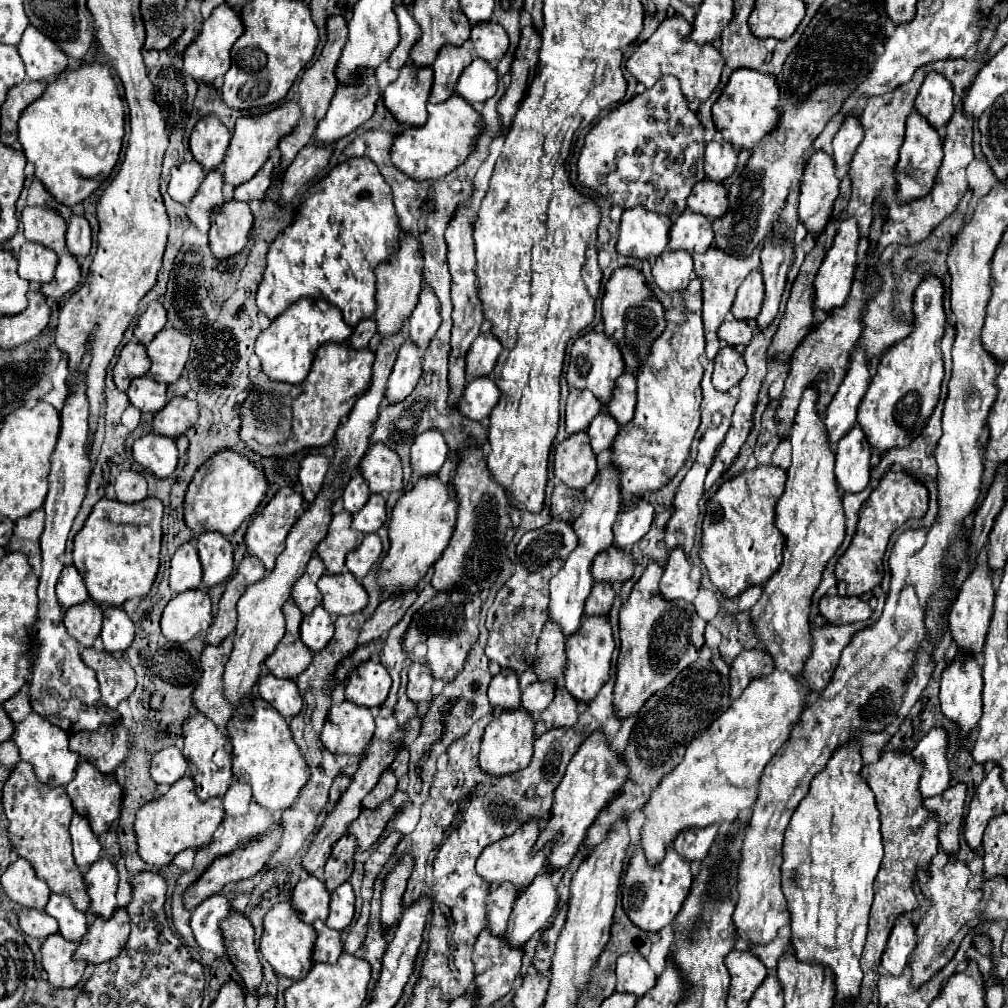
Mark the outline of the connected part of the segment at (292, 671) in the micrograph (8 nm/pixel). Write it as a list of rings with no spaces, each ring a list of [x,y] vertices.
[[[287,601],[283,605],[283,615],[287,621],[287,631],[275,653],[267,659],[267,667],[269,673],[279,679],[295,679],[301,671],[307,669],[313,653],[303,645],[303,641],[299,641],[299,621],[303,619],[299,607],[293,601]]]

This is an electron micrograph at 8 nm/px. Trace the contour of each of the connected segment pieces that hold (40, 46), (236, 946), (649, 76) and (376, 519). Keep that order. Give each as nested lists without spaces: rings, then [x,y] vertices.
[[[29,25],[19,43],[19,55],[31,81],[45,81],[67,69],[69,57],[41,31]]]
[[[231,909],[231,917],[219,925],[223,929],[223,943],[227,947],[227,955],[235,965],[237,973],[245,981],[249,993],[255,993],[263,973],[257,957],[257,949],[253,945],[253,927],[247,917],[235,909]]]
[[[675,15],[675,17],[667,17],[647,41],[637,45],[635,53],[629,57],[625,67],[645,87],[653,87],[657,83],[657,79],[661,79],[665,75],[673,75],[673,77],[679,79],[681,91],[683,91],[683,95],[689,103],[691,101],[703,103],[703,101],[709,99],[709,95],[715,91],[715,87],[721,81],[723,57],[709,43],[703,45],[703,47],[693,43],[691,25],[681,15]]]
[[[371,495],[367,505],[353,515],[353,529],[361,533],[375,533],[387,519],[385,513],[385,499],[381,495]]]

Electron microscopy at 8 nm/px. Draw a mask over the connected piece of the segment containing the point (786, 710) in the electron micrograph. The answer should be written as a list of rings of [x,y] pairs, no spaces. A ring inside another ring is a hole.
[[[773,671],[769,677],[763,679],[753,679],[751,685],[743,691],[743,695],[731,703],[731,707],[711,723],[711,727],[699,735],[691,745],[687,747],[687,753],[683,761],[671,771],[663,781],[651,791],[651,797],[647,805],[643,807],[645,813],[645,823],[641,827],[641,849],[647,857],[647,865],[659,865],[661,859],[665,857],[665,849],[673,839],[685,831],[685,829],[695,829],[695,827],[707,827],[707,825],[721,825],[721,823],[731,823],[739,811],[751,809],[757,799],[757,789],[759,789],[759,779],[765,769],[765,765],[773,759],[777,749],[789,739],[791,729],[795,727],[805,699],[809,695],[809,687],[805,685],[803,679],[791,677],[787,671]]]

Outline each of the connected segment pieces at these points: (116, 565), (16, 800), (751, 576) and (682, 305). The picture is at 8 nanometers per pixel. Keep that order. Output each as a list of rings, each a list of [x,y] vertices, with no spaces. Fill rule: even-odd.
[[[155,497],[139,503],[119,503],[101,499],[95,503],[83,529],[75,535],[73,565],[65,567],[57,581],[59,605],[69,609],[91,599],[99,605],[119,607],[127,599],[145,597],[151,591],[159,569],[163,505]],[[87,585],[87,589],[85,589]],[[89,591],[89,593],[87,593]]]
[[[19,761],[3,787],[3,809],[9,819],[9,835],[15,853],[31,863],[37,877],[47,881],[53,893],[65,895],[71,899],[75,909],[87,911],[89,897],[83,885],[83,875],[79,873],[69,839],[69,823],[73,817],[73,805],[65,787],[47,787],[37,781],[31,765]]]
[[[773,465],[755,467],[749,473],[741,473],[739,477],[725,481],[719,487],[719,491],[707,501],[705,517],[703,517],[699,559],[707,567],[711,583],[727,599],[741,595],[745,589],[749,589],[753,585],[763,585],[767,581],[767,577],[771,577],[771,573],[775,573],[775,569],[779,569],[785,539],[781,537],[781,531],[775,527],[773,519],[775,519],[775,503],[783,495],[783,489],[785,489],[785,477],[787,477],[787,473],[779,467],[773,467]]]
[[[695,277],[687,289],[671,295],[671,305],[665,309],[665,333],[651,345],[647,361],[639,367],[635,415],[621,427],[611,447],[613,463],[621,473],[621,497],[625,503],[633,503],[635,497],[667,485],[689,455],[701,415],[701,357],[705,353],[701,307],[701,279]]]

